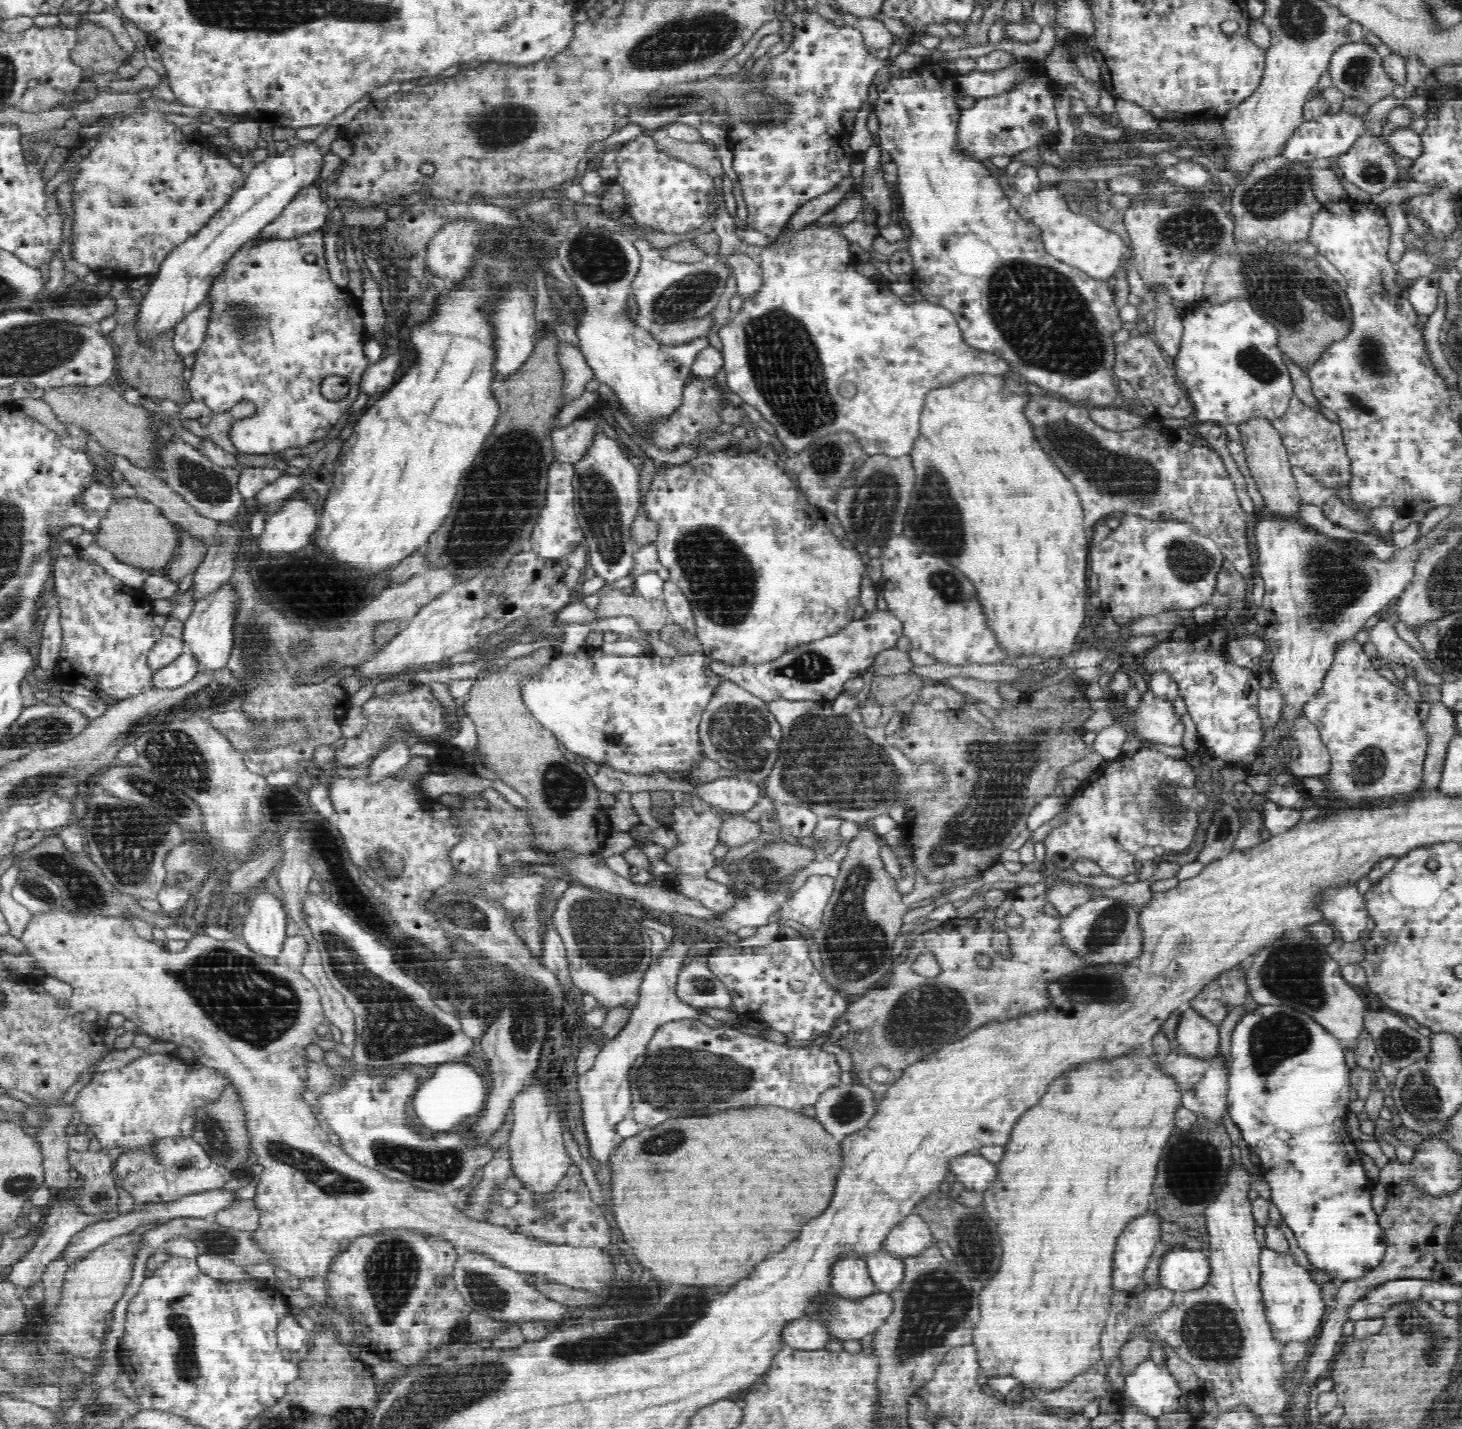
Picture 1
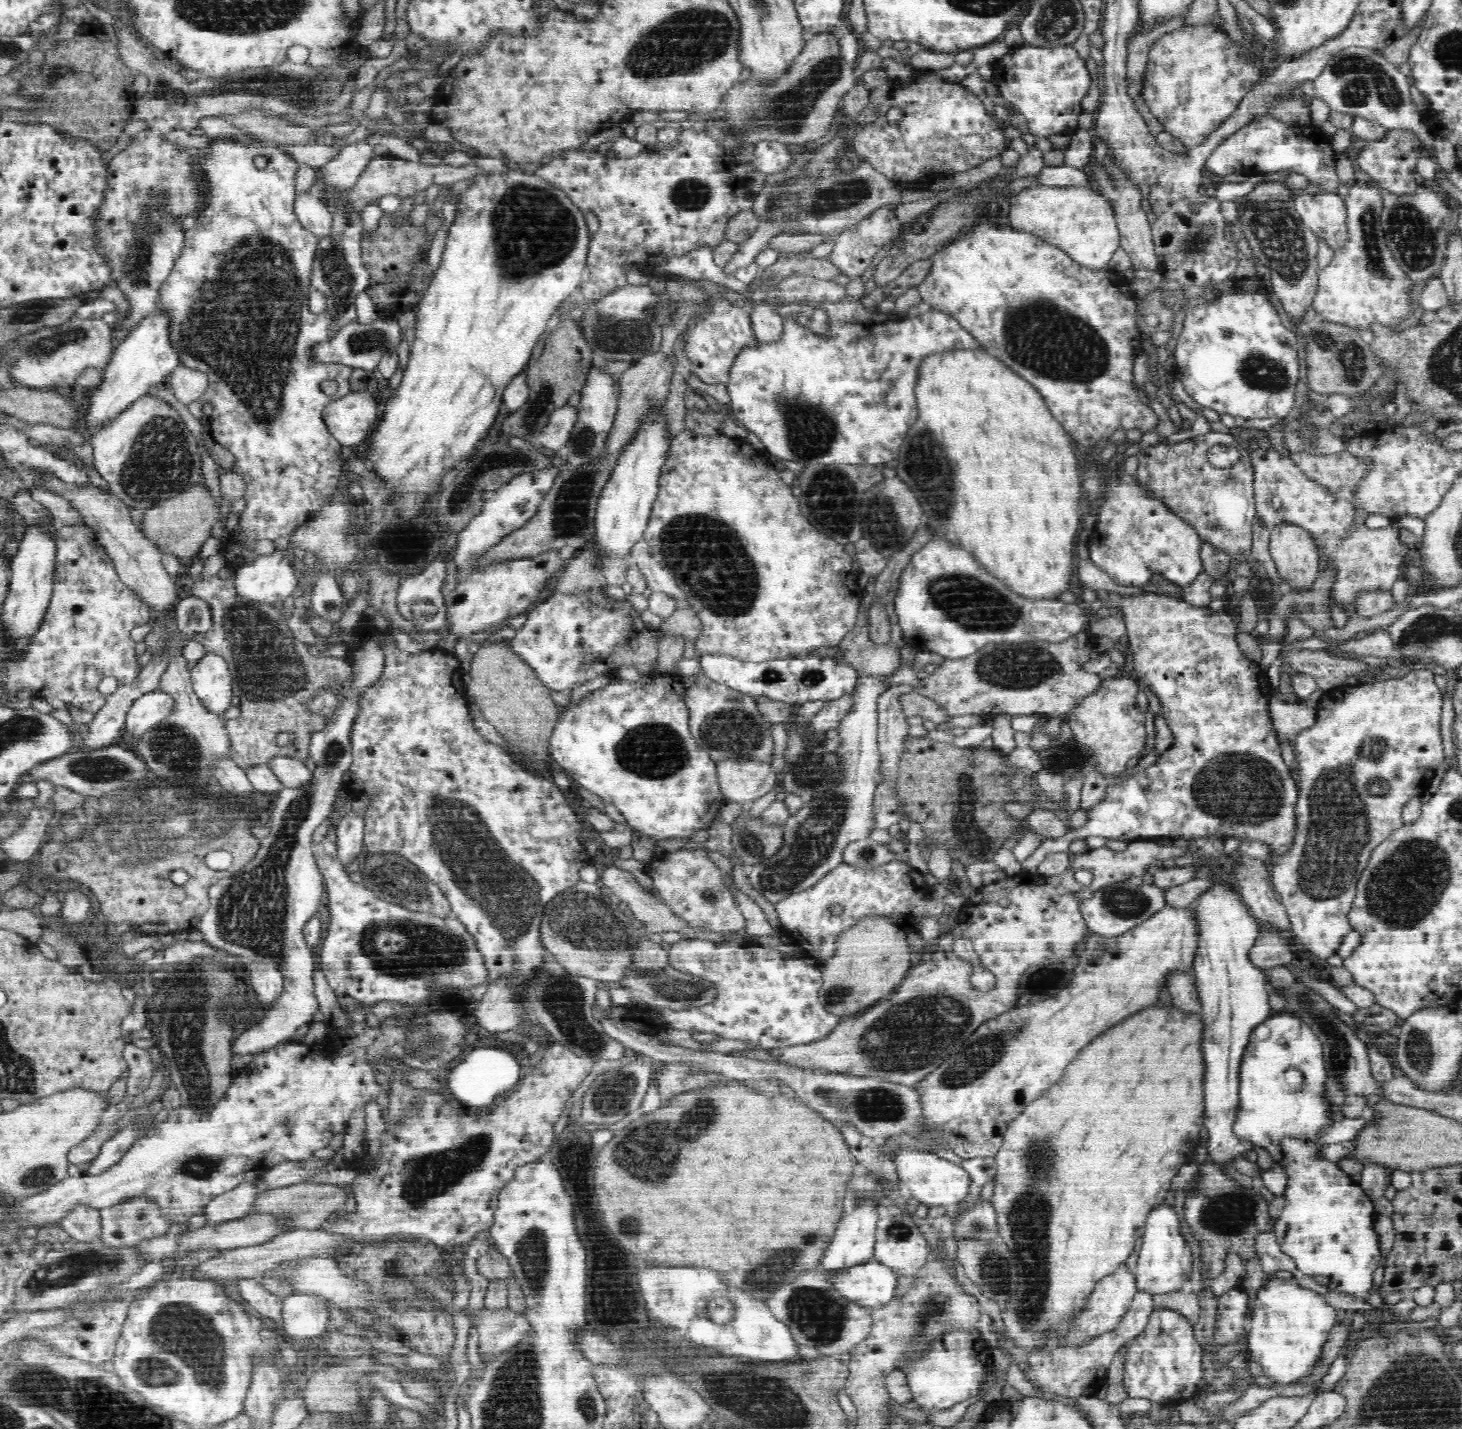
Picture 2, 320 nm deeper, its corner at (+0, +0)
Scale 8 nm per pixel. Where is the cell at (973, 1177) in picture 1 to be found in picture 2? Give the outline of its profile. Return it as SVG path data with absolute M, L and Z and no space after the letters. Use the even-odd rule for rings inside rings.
M902 1150L891 1157L898 1180L910 1190L910 1196L919 1204L955 1207L970 1190L970 1175L961 1167L936 1156L933 1152Z

